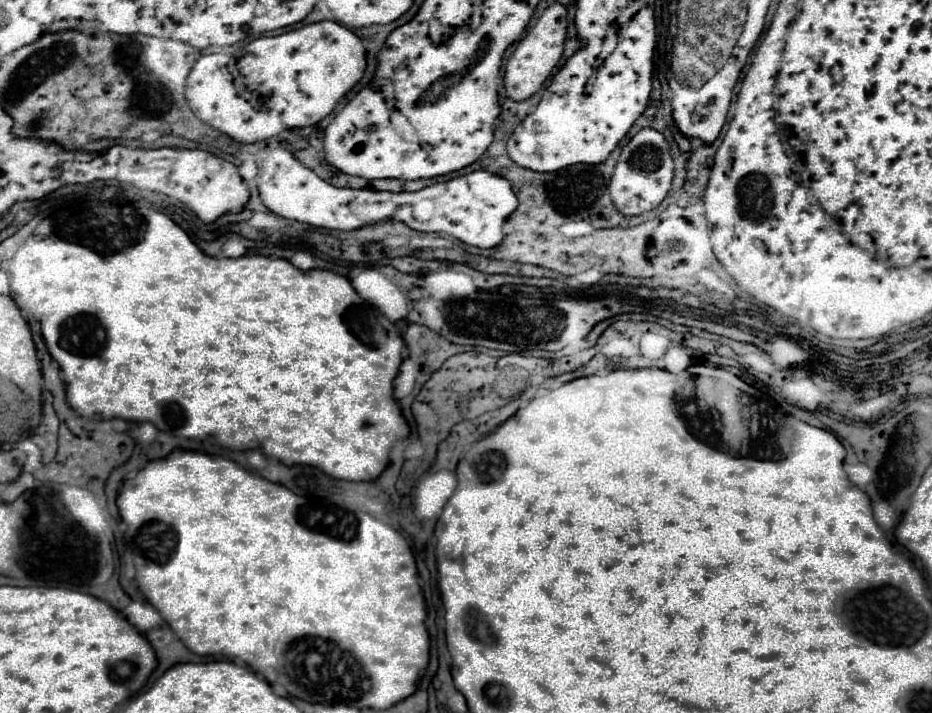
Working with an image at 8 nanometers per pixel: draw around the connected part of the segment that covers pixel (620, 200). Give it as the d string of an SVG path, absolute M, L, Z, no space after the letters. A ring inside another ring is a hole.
M644 128L620 152L618 164L608 186L612 204L624 216L640 216L648 210L654 210L671 189L673 176L674 162L670 158L666 138L658 130Z

